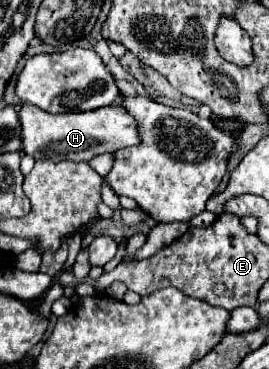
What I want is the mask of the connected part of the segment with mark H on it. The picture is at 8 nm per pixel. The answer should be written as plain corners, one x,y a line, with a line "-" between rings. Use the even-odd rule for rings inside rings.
21,104
19,110
23,152
49,160
73,160
89,162
97,154
115,154
117,150
137,146
141,142
139,124
123,106
107,106
89,112
69,112
69,114
47,114
33,104

